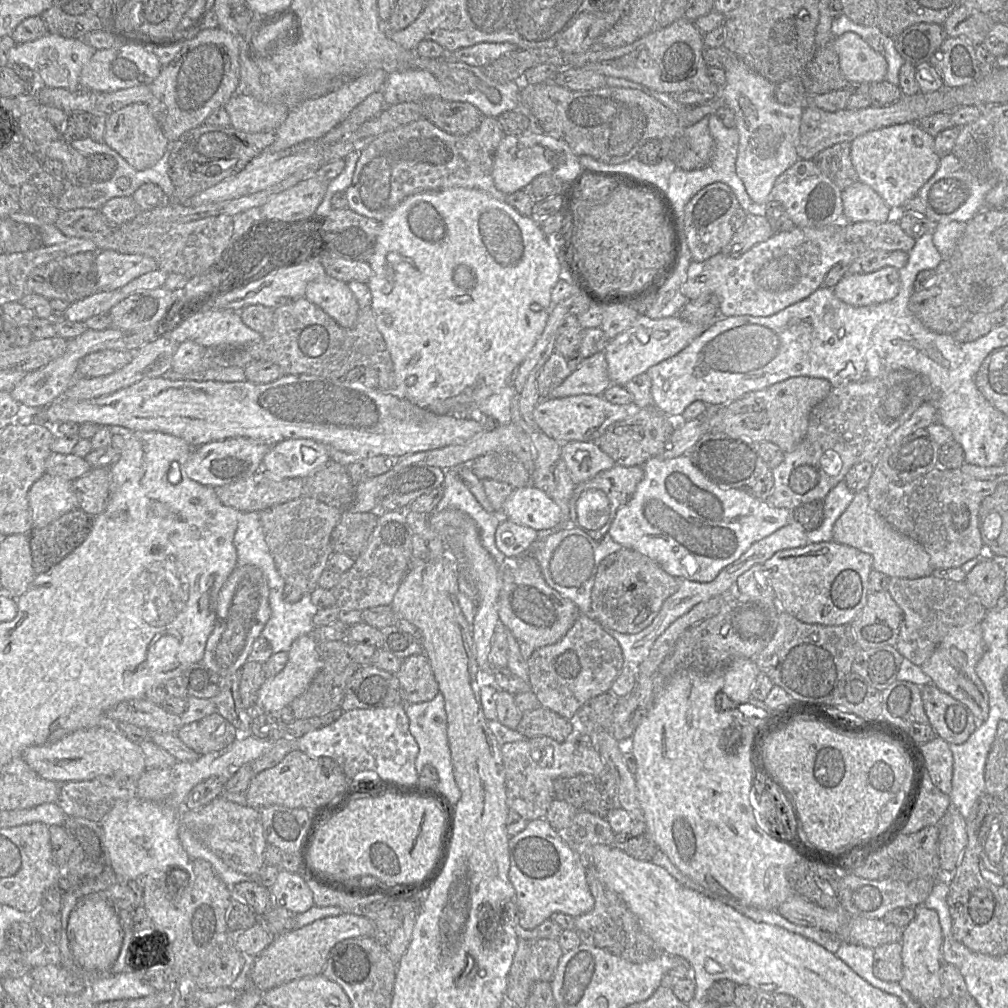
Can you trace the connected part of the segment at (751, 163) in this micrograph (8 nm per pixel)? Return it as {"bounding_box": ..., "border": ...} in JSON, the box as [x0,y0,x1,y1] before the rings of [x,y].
{"bounding_box":[717,55,804,208],"border":[[[732,55],[729,56],[729,68],[725,73],[726,83],[717,97],[721,97],[725,106],[735,114],[735,128],[739,134],[736,172],[754,205],[762,208],[772,199],[778,177],[800,159],[796,146],[804,106],[778,103],[775,84]]]}

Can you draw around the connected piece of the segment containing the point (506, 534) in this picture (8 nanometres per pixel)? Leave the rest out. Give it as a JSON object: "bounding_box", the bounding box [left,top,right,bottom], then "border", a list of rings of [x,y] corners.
{"bounding_box":[495,519,539,558],"border":[[[503,519],[495,532],[497,548],[507,558],[518,558],[537,545],[539,533],[533,528]]]}

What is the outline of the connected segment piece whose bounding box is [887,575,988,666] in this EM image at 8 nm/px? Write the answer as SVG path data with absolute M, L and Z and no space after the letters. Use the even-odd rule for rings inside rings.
M932 575L917 579L890 577L887 591L903 612L895 647L904 658L918 666L932 655L952 629L981 624L988 611L964 582Z

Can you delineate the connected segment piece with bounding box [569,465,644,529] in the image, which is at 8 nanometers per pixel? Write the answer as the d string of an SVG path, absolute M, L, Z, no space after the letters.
M615 465L611 469L600 472L592 479L575 485L571 497L570 525L579 529L575 520L576 503L580 496L590 489L598 489L605 493L609 501L609 518L607 523L611 523L619 508L626 505L635 493L636 487L644 476L642 467L624 467Z

